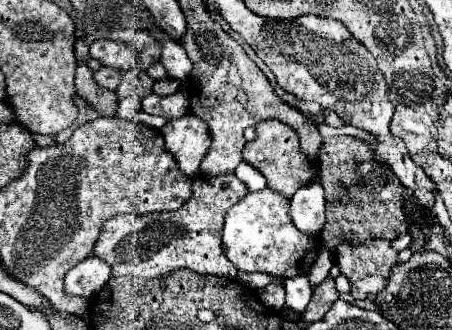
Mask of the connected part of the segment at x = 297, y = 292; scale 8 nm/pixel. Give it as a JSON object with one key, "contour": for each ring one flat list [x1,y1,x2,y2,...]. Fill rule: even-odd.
{"contour":[[297,276,297,278,287,278,285,280,285,310,293,310,293,312,305,312,309,298,311,298,311,284,305,276]]}

